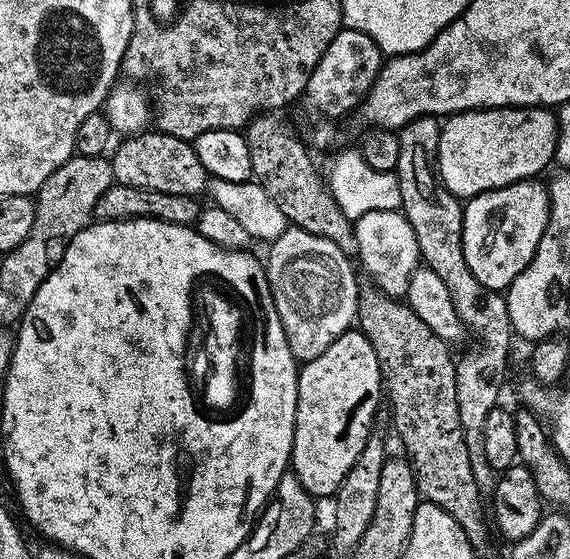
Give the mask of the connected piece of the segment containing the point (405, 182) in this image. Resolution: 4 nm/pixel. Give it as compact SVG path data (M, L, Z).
M429 115L420 118L419 121L410 121L403 129L399 130L400 150L398 151L398 163L396 164L396 178L398 179L398 191L400 192L400 209L404 217L414 227L414 235L418 239L421 262L442 283L446 283L446 291L450 291L450 299L454 299L454 311L462 319L465 330L469 334L476 333L480 345L476 345L464 358L456 361L456 378L454 379L454 395L458 395L458 419L462 419L462 431L466 439L466 447L470 451L470 467L474 471L474 479L481 487L492 487L496 484L497 470L484 454L484 432L486 431L486 418L490 411L497 409L498 389L505 384L504 364L510 360L511 341L513 339L512 324L510 323L510 311L508 310L508 298L503 292L482 287L478 279L474 279L474 271L466 264L466 255L462 251L462 223L464 222L464 205L461 198L456 197L450 190L438 184L438 174L434 168L434 154L436 140L440 138L440 125L435 116Z

